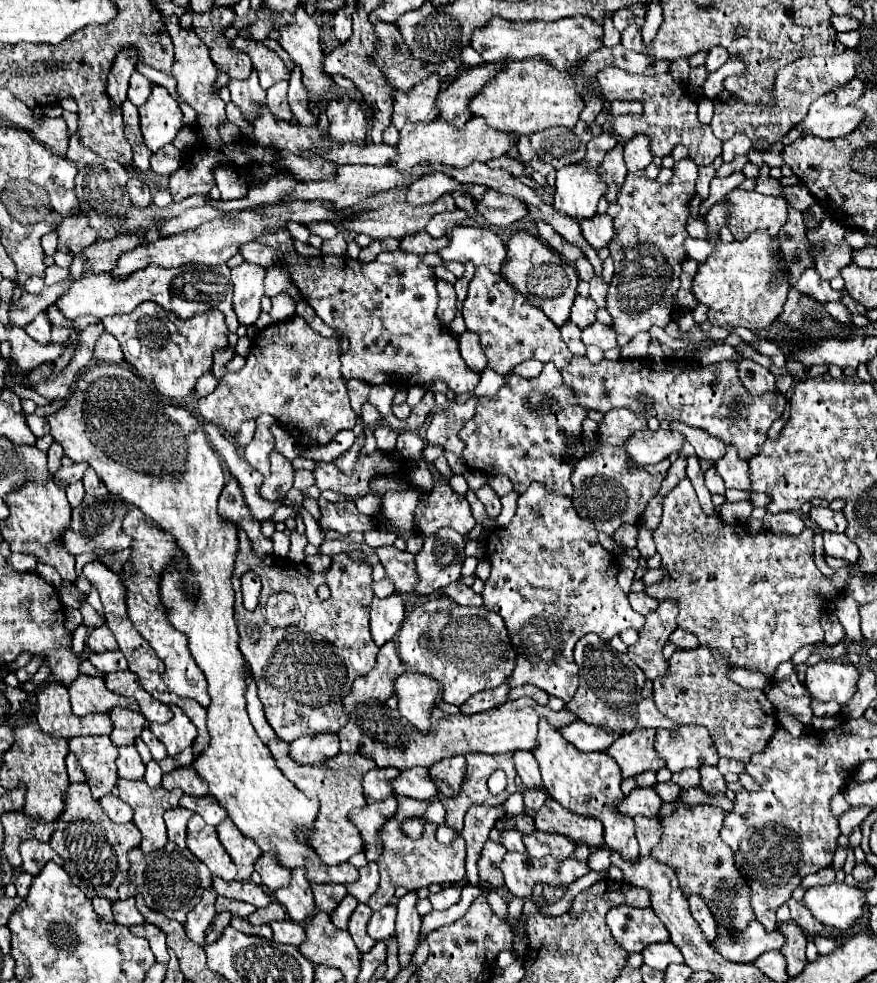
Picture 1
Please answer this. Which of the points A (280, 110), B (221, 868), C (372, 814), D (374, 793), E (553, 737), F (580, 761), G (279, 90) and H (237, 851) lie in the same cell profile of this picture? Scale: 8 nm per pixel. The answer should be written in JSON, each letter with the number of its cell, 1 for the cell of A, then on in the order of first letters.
{"A":1,"B":2,"C":3,"D":4,"E":5,"F":5,"G":1,"H":6}

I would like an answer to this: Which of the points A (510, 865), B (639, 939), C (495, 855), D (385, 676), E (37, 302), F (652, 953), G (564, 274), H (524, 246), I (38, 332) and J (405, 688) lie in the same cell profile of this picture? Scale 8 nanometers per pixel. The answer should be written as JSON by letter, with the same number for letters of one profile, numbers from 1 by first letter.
{"A":1,"B":2,"C":3,"D":4,"E":5,"F":6,"G":7,"H":7,"I":8,"J":9}

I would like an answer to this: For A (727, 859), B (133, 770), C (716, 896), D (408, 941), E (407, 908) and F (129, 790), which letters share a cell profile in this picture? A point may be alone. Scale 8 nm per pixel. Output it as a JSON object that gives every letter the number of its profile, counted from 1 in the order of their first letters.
{"A":1,"B":2,"C":1,"D":3,"E":3,"F":4}

